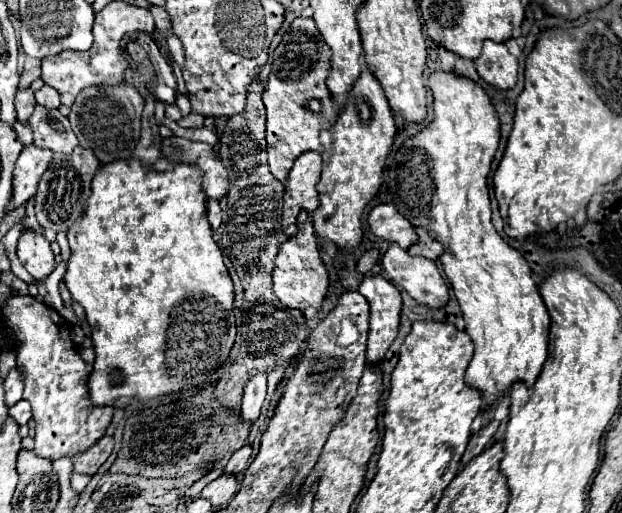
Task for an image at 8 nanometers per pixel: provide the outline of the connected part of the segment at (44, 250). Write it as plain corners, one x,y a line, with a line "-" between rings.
26,229
18,239
18,259
34,279
46,279
54,269
50,241
32,229

